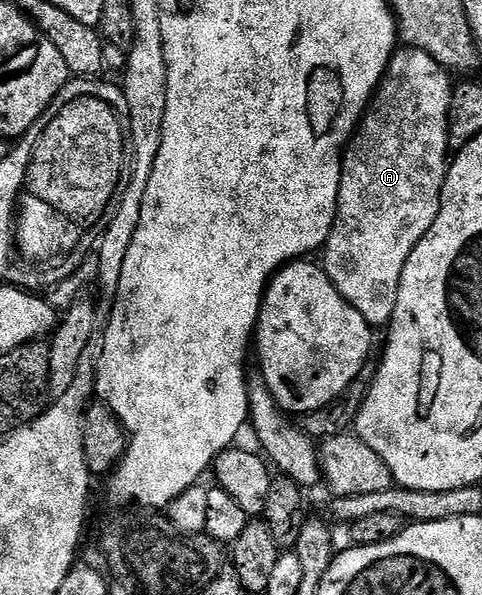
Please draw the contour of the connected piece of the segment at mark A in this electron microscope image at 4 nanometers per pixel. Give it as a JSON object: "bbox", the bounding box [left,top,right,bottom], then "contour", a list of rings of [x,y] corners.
{"bbox":[321,48,452,327],"contour":[[[400,48],[389,63],[383,84],[375,90],[369,112],[343,150],[339,210],[327,244],[321,250],[321,264],[333,287],[337,287],[343,298],[365,315],[372,327],[390,326],[405,263],[413,247],[421,243],[439,214],[441,191],[449,164],[447,116],[452,88],[452,74],[443,69],[436,59],[423,50]]]}

